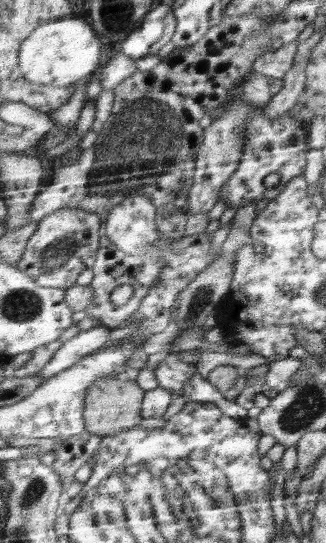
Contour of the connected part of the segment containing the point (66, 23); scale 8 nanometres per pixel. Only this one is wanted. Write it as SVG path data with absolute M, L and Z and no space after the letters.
M81 16L51 20L27 38L19 55L21 76L42 85L70 85L99 70L103 58L103 42L93 26Z

